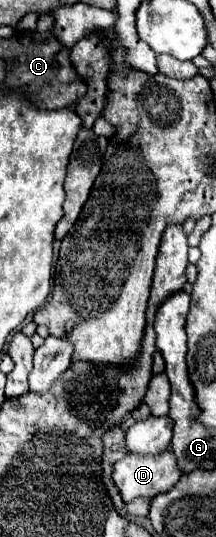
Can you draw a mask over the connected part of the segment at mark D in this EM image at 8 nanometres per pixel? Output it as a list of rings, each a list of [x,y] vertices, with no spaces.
[[[171,449],[159,455],[125,455],[115,463],[113,481],[119,487],[125,503],[135,497],[155,497],[169,491],[181,477]]]

